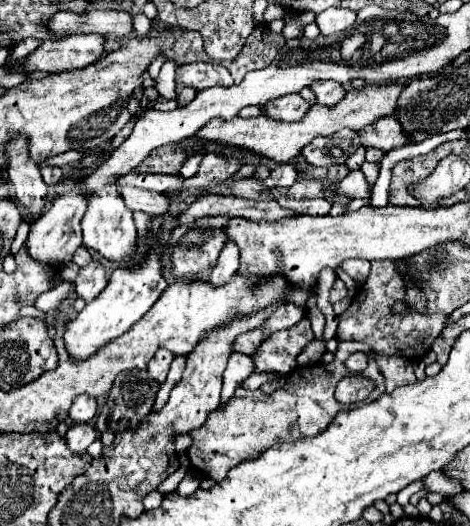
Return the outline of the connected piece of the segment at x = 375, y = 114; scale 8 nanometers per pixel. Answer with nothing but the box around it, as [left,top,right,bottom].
[195,85,403,163]

